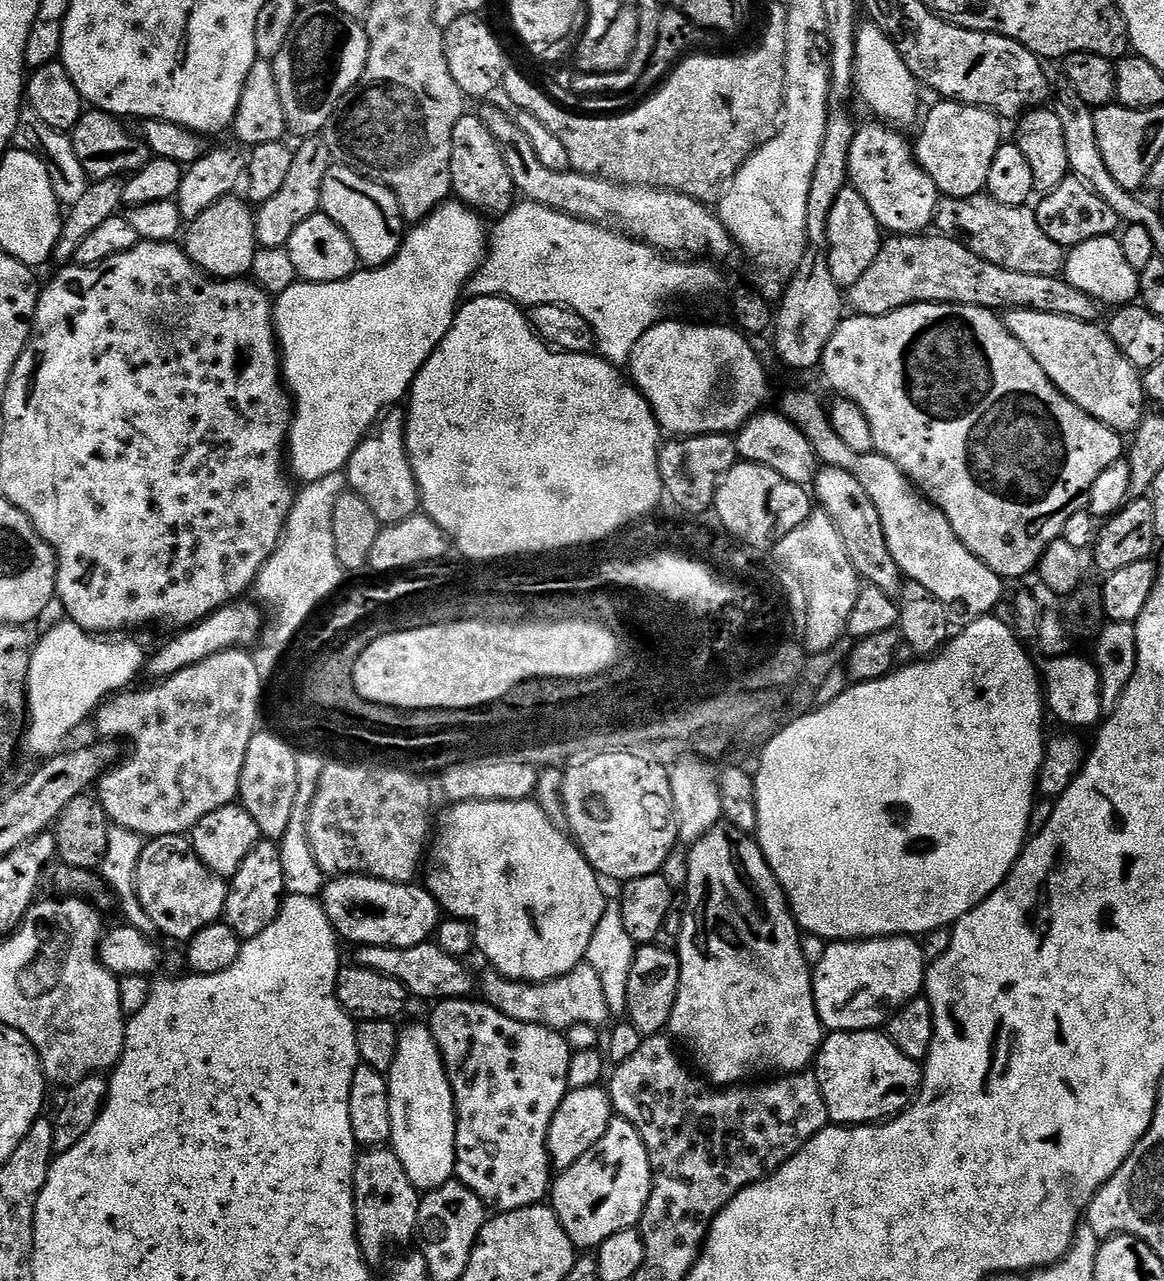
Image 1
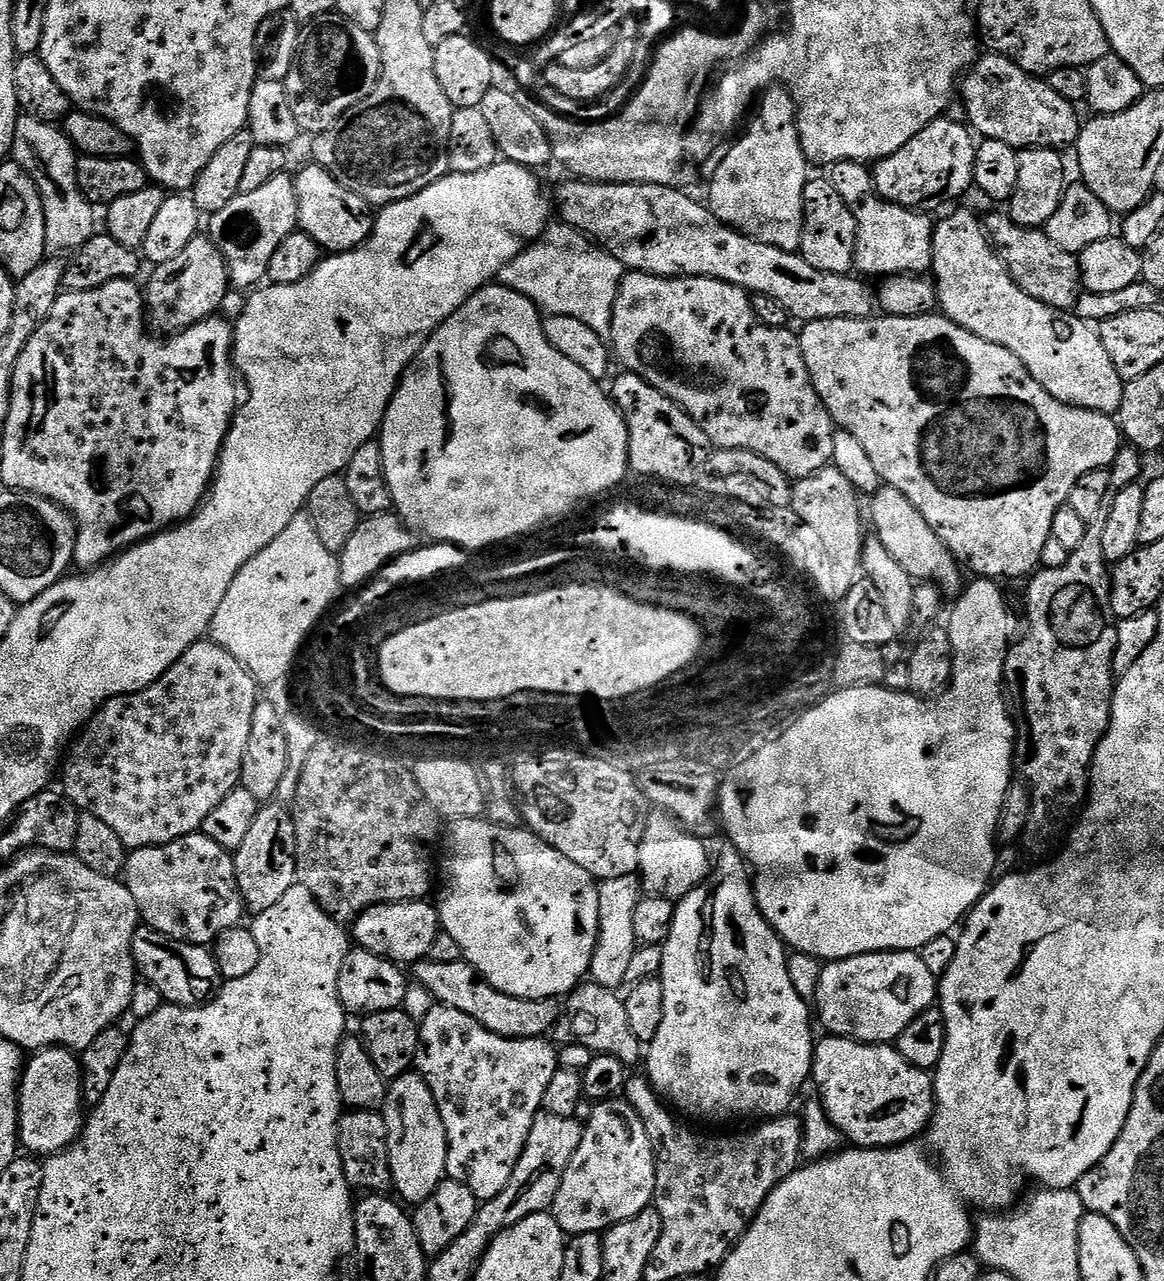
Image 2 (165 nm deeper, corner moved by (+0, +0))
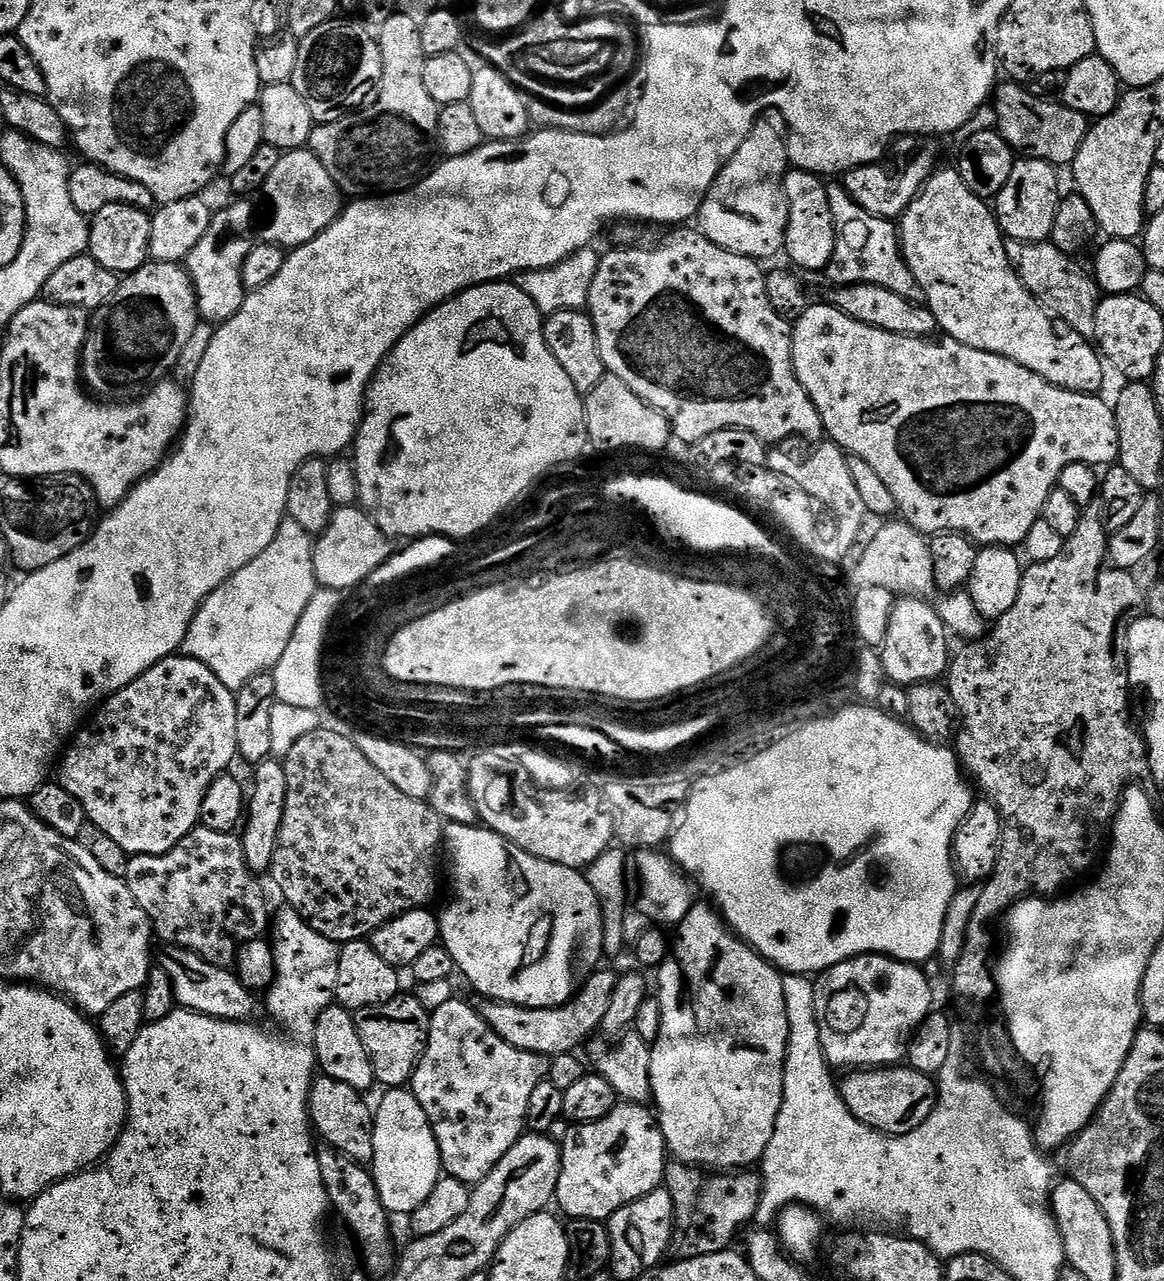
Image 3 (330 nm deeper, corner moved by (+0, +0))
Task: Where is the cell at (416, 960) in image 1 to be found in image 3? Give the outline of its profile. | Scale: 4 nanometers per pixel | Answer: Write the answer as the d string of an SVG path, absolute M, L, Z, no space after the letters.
M593 971L577 987L572 999L559 1004L557 1008L527 1008L484 998L478 1004L480 1017L490 1026L490 1030L494 1030L494 1034L498 1034L518 1050L549 1058L576 1052L600 1032L602 1018L606 1018L606 1009L610 1007L610 998L614 995L617 973L600 971Z

